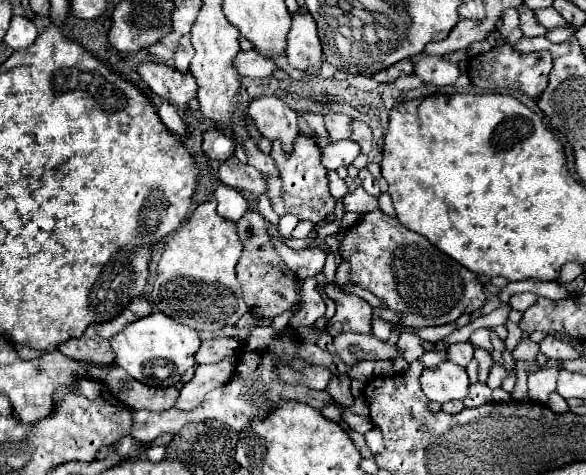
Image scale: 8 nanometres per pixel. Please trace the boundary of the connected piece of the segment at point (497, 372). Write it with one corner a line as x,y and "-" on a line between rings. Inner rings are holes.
496,362
492,366
492,370
490,371
486,384
492,390
499,388
502,384
502,381
512,374
512,371
506,369
501,363

